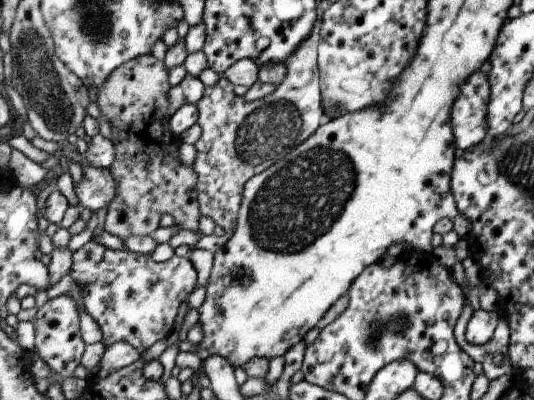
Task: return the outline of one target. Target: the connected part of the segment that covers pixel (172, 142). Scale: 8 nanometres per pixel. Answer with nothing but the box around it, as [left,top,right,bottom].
[96,54,200,241]

